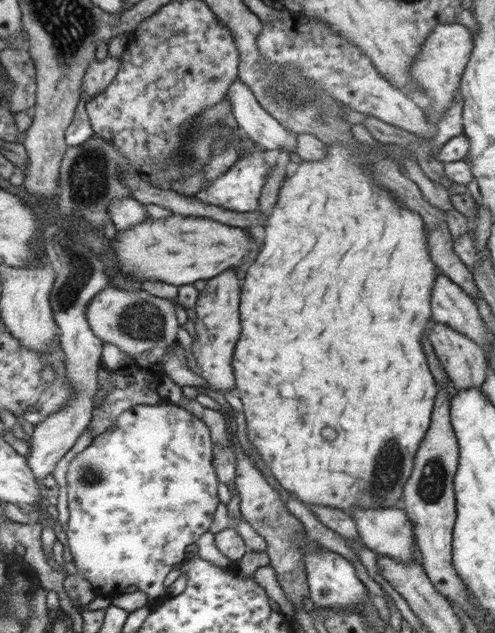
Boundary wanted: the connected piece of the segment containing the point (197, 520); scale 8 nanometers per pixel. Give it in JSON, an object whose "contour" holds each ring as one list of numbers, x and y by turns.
{"contour":[[168,403,154,406,147,404,127,410,121,415,121,418,116,420,114,427,110,427,109,430,92,439,92,443,70,461,68,472,66,472,69,518,63,528,68,535,69,556,73,557,78,574,91,583,96,595,113,599,122,594,120,592,122,589,132,585,132,587,138,587,140,591,146,593,151,604,166,598,168,595,168,589,164,585,166,576,176,564,181,564,184,561,189,554,189,549,200,539,200,535,209,532,210,527,213,526,217,507,221,503,217,492,220,481,216,476,214,464,212,464,213,446,210,429,206,426,205,418,190,413,180,405]]}

